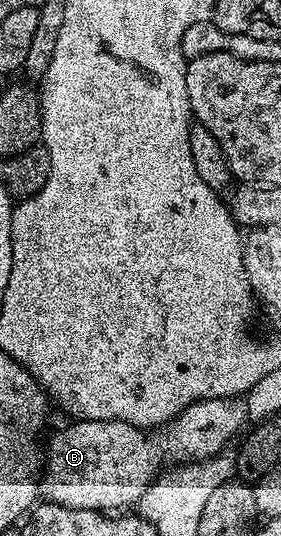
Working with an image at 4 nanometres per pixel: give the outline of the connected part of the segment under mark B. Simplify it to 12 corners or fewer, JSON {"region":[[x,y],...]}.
{"region":[[232,399],[159,431],[76,421],[46,441],[45,502],[135,506],[165,468],[225,452]]}

